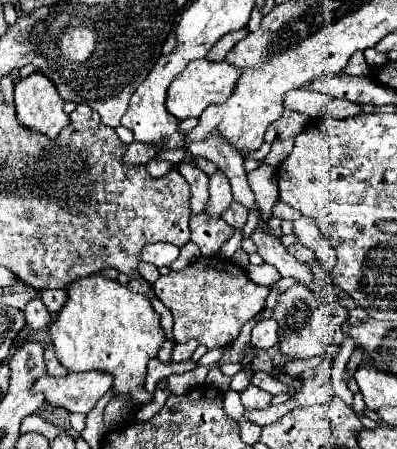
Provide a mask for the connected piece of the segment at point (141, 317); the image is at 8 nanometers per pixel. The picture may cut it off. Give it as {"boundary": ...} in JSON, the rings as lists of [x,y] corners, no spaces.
{"boundary":[[[89,276],[69,284],[69,298],[51,324],[51,340],[59,362],[69,372],[99,370],[113,376],[113,398],[129,398],[131,406],[153,402],[153,394],[145,390],[145,374],[151,358],[157,356],[165,334],[159,326],[159,314],[143,294],[131,292],[127,286],[103,276]]]}

